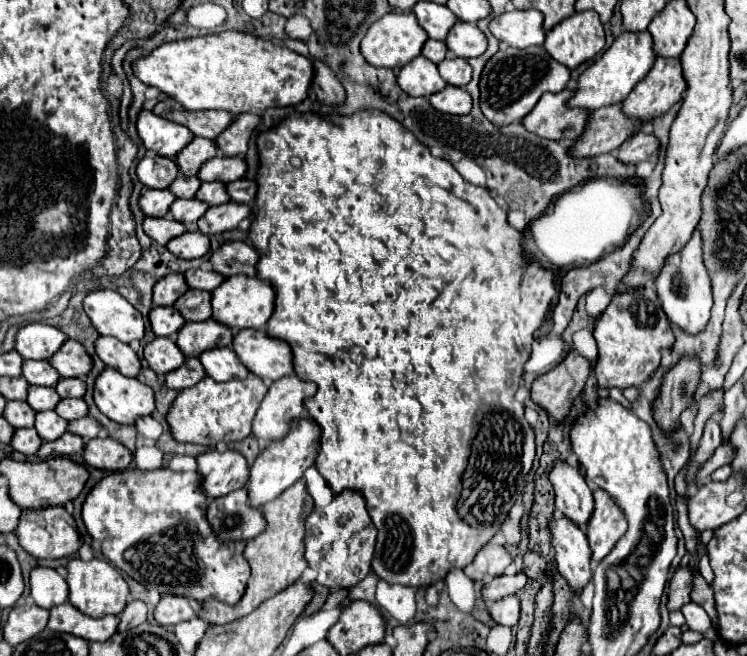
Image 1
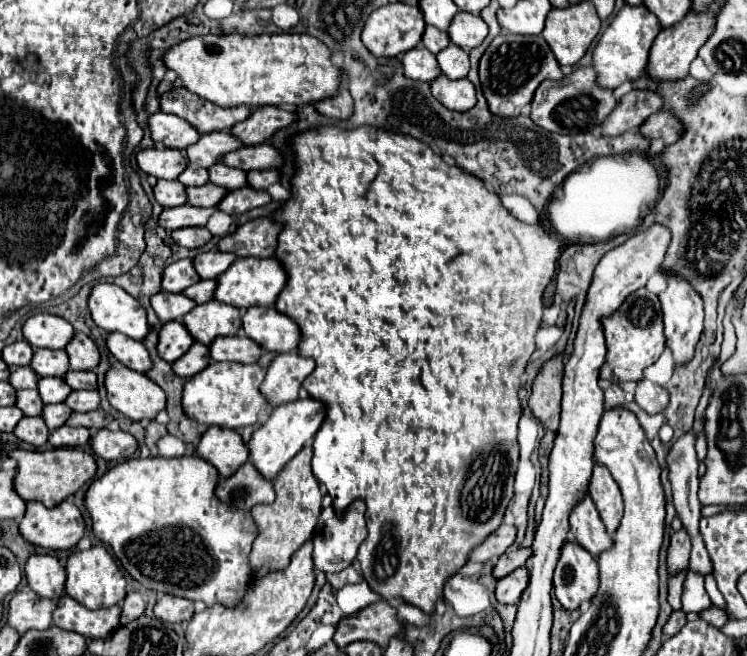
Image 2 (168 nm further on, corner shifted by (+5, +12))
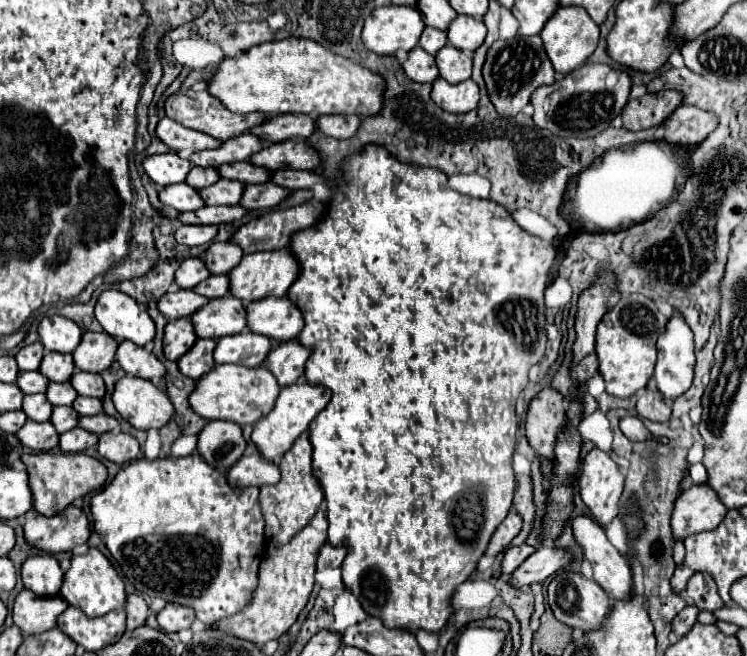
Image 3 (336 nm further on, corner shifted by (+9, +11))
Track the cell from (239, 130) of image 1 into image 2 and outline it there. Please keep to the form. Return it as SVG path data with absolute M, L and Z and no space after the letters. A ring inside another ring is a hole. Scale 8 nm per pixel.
M263 106L263 108L255 108L251 112L249 120L235 124L235 128L231 128L229 134L247 146L249 144L261 144L279 128L289 126L295 118L297 116L293 112L281 110L277 106Z

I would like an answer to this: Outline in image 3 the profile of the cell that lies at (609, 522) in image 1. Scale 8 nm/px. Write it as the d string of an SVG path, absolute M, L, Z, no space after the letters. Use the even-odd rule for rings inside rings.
M591 449L581 465L579 489L581 499L601 525L609 525L619 513L619 499L623 493L625 475L609 453Z

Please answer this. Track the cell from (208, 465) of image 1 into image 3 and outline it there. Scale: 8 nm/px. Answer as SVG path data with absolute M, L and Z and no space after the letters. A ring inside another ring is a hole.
M209 421L197 435L197 449L209 465L227 471L245 451L241 427L229 421Z

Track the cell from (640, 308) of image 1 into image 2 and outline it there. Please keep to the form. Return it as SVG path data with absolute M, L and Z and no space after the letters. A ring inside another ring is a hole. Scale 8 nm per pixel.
M639 288L637 292L629 294L627 300L621 304L617 312L607 318L601 318L605 340L607 340L607 358L601 366L599 374L603 380L611 382L639 382L643 378L643 370L657 362L665 348L665 334L663 334L663 314L657 294L649 292L647 288Z

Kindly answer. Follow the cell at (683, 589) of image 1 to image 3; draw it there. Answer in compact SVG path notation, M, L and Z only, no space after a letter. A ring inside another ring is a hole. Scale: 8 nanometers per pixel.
M691 485L675 503L671 519L673 535L675 539L685 539L699 531L711 531L725 515L727 507L719 501L719 495L711 487Z

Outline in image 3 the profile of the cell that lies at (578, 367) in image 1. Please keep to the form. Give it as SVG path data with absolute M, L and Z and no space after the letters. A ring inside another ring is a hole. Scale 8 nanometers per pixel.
M551 387L543 389L527 411L527 439L537 455L553 461L553 447L559 431L567 425L567 403Z

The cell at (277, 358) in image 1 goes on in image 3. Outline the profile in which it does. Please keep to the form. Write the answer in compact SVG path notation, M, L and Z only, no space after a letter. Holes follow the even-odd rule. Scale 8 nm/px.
M267 297L247 305L247 327L275 341L291 341L303 329L303 317L289 297Z

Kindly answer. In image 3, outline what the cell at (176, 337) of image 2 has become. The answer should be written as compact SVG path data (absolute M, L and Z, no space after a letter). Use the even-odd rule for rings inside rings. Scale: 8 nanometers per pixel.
M189 319L169 321L165 327L165 337L163 337L165 357L169 361L177 361L181 355L185 355L193 347L195 341L197 341L197 335Z

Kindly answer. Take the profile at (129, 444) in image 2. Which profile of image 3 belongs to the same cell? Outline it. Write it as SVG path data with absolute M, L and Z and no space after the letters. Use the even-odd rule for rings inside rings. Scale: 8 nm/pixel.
M103 433L99 437L97 451L113 463L127 463L139 457L139 443L127 433Z

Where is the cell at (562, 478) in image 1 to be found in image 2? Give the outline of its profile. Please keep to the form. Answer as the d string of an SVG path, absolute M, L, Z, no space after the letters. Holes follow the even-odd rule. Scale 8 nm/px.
M583 496L583 500L579 500L579 504L575 504L575 508L571 510L571 534L573 538L593 554L593 558L597 558L603 550L611 548L613 540L611 536L605 532L605 526L599 518L599 512L591 500L591 496Z

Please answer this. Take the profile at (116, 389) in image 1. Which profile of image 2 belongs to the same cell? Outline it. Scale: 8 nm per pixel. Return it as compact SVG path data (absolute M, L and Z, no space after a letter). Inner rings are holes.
M111 366L103 384L109 404L131 420L153 420L157 412L165 408L165 392L141 372L125 366Z

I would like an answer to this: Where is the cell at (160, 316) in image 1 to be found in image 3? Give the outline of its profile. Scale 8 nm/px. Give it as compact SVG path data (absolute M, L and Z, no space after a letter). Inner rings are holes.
M179 289L179 291L169 291L161 297L159 301L159 311L167 315L167 319L189 319L199 307L203 307L209 299L195 293L193 289Z

